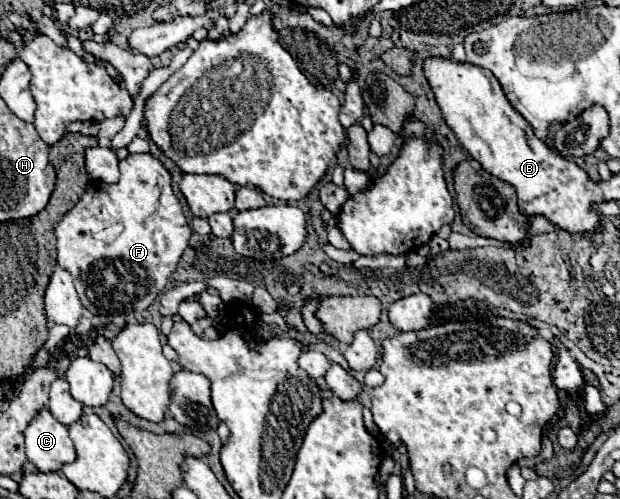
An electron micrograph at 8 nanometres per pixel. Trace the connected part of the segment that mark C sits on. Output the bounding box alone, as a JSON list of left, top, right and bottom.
[26,411,76,473]

